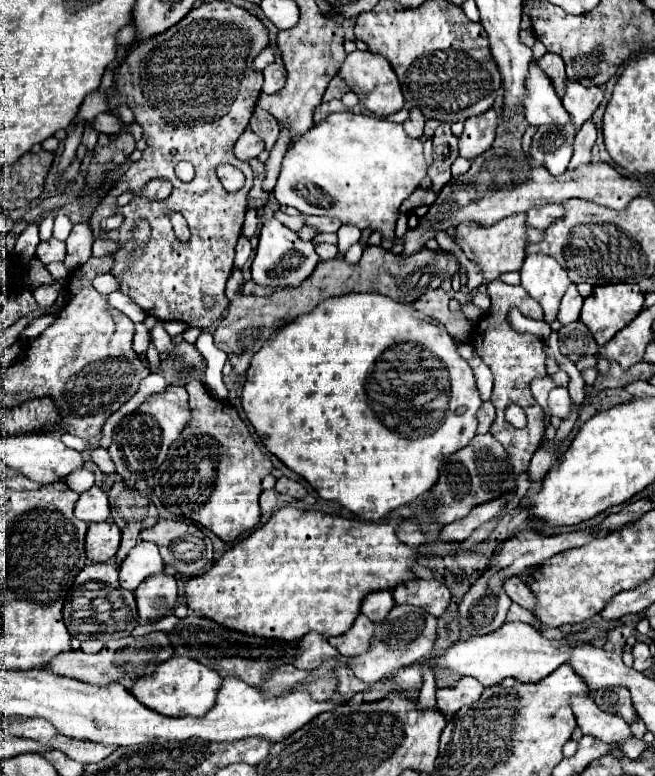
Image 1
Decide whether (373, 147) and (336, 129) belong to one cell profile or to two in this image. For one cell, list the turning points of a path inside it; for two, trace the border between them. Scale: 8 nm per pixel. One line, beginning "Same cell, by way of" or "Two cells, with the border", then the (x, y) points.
Same cell, by way of (369, 143)

